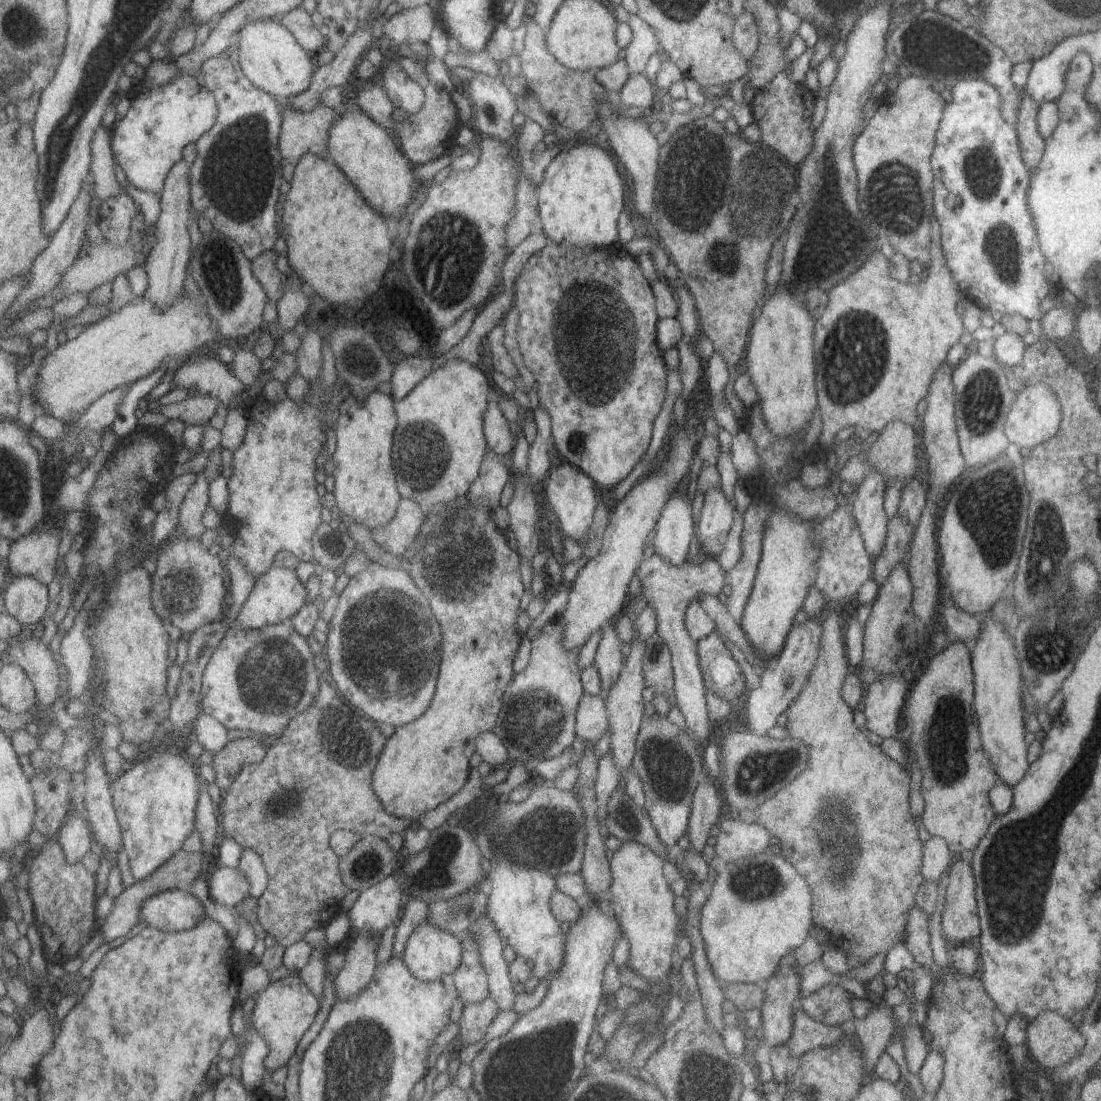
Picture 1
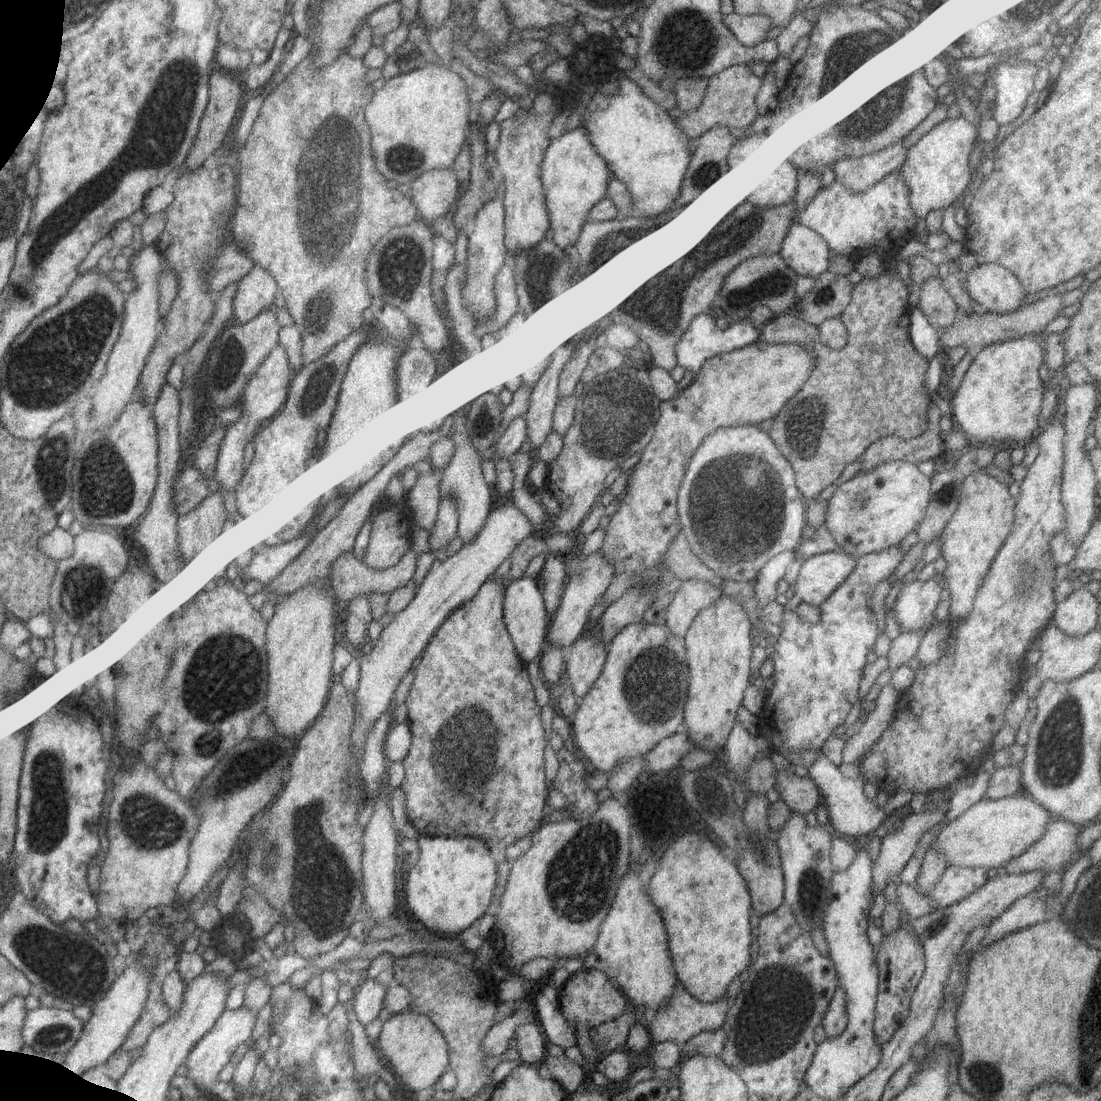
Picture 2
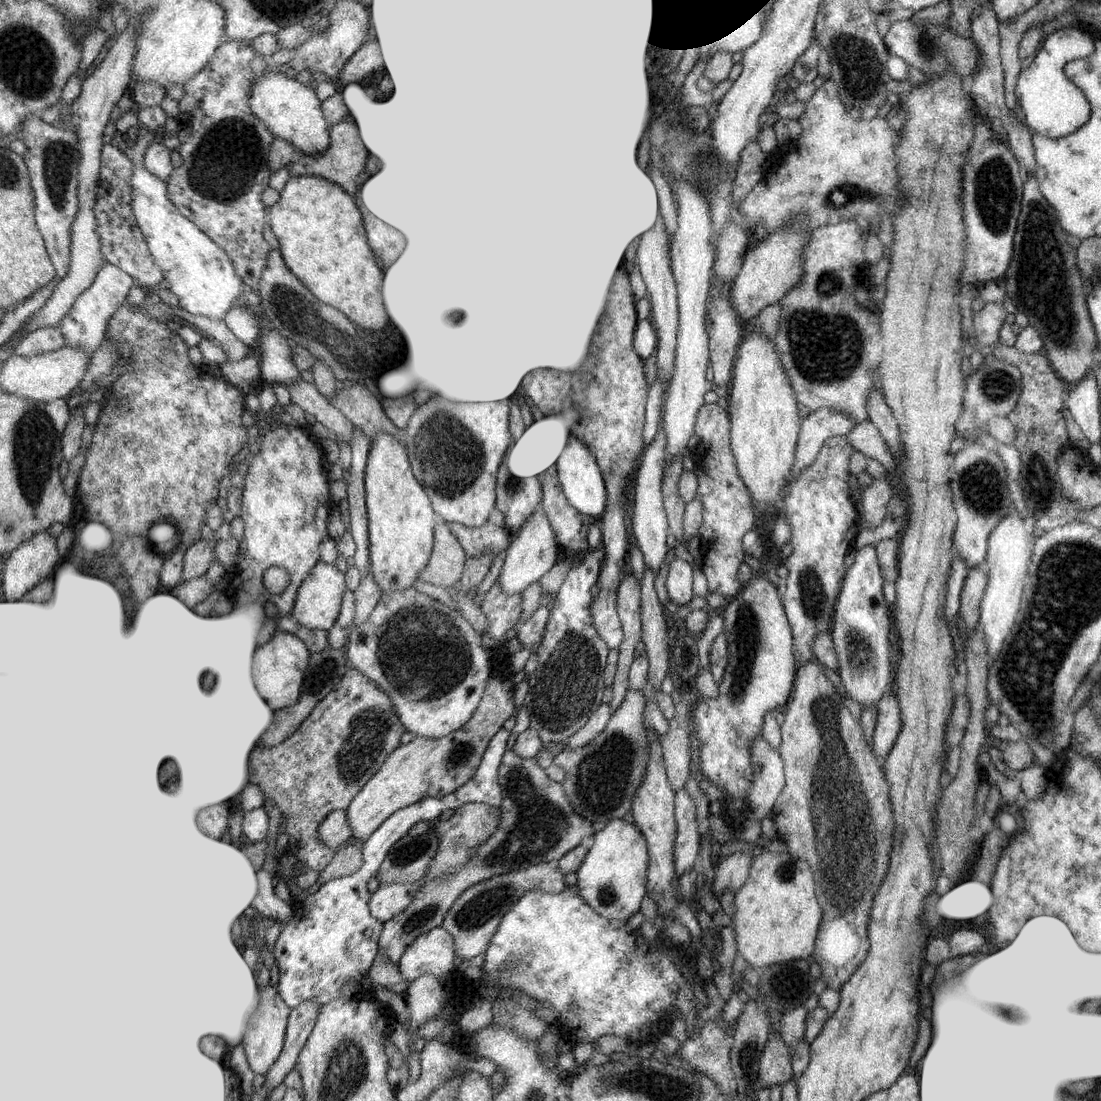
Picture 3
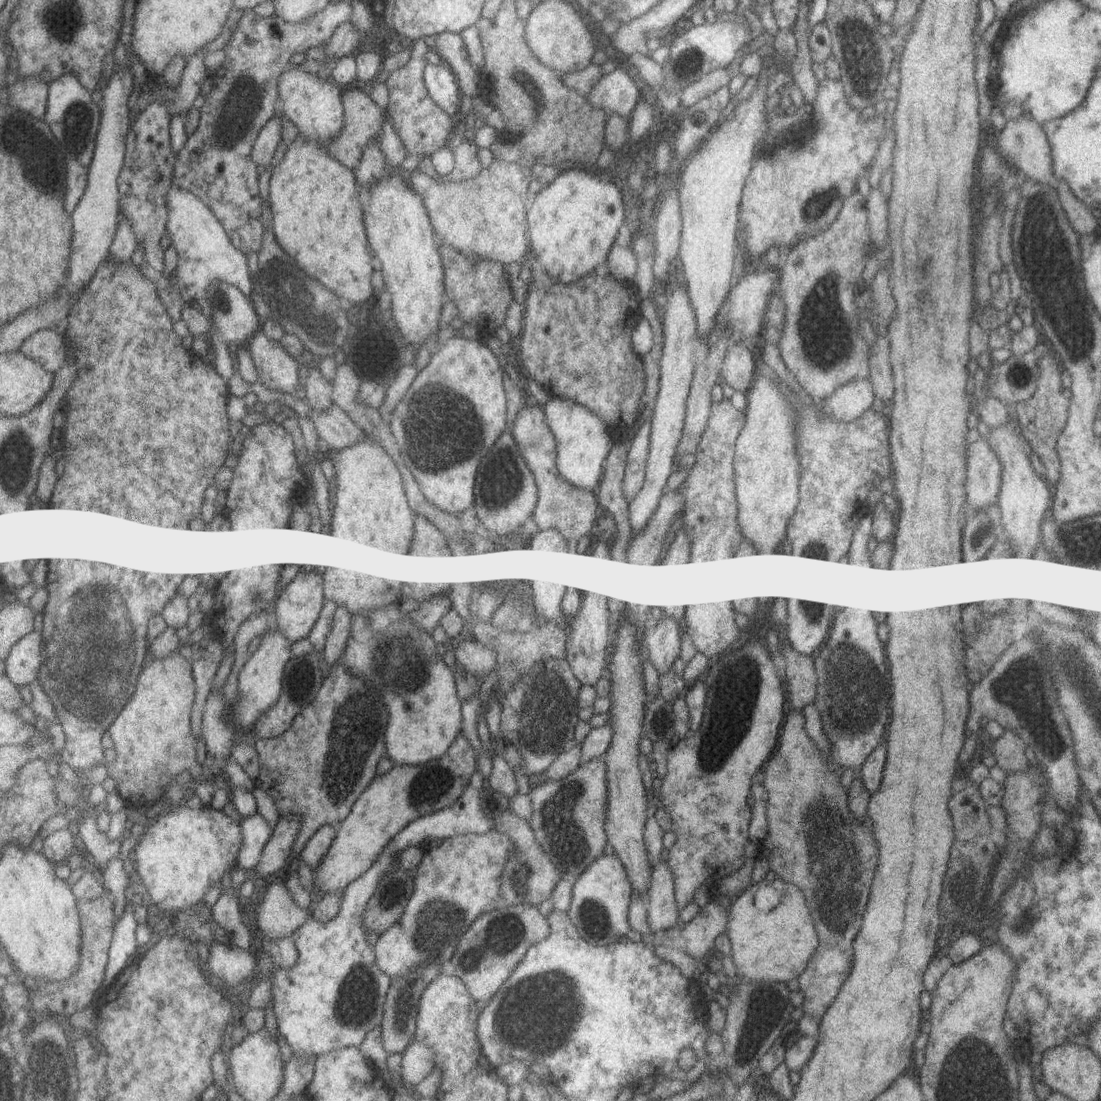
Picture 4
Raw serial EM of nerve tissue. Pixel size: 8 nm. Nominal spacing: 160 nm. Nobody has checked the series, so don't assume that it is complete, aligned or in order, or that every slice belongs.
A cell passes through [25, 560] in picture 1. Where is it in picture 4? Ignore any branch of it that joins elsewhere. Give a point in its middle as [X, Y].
[14, 622]

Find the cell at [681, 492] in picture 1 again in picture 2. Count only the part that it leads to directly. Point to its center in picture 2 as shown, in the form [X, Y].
[444, 529]

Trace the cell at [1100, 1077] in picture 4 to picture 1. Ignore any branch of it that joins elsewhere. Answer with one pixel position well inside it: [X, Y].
[1052, 1041]

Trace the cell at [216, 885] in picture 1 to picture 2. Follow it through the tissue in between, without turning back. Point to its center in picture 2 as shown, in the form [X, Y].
[938, 311]

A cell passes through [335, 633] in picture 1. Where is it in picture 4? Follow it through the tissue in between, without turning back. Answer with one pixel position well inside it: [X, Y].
[425, 719]

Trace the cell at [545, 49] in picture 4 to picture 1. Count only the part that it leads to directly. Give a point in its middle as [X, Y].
[582, 37]

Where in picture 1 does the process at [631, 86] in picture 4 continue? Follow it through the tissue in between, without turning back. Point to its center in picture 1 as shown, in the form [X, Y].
[643, 41]

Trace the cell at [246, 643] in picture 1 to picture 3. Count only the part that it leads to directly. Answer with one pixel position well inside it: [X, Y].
[273, 678]

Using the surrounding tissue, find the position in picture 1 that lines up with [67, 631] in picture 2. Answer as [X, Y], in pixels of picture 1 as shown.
[994, 353]

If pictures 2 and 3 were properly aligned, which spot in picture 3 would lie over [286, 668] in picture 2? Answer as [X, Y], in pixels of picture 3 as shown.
[776, 373]

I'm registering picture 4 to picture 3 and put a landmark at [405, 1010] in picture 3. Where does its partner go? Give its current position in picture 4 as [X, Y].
[421, 1058]

